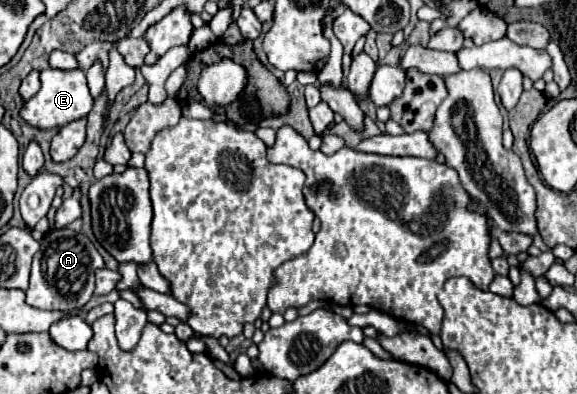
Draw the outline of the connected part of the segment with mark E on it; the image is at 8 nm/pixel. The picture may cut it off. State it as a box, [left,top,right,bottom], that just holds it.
[19,69,93,129]

